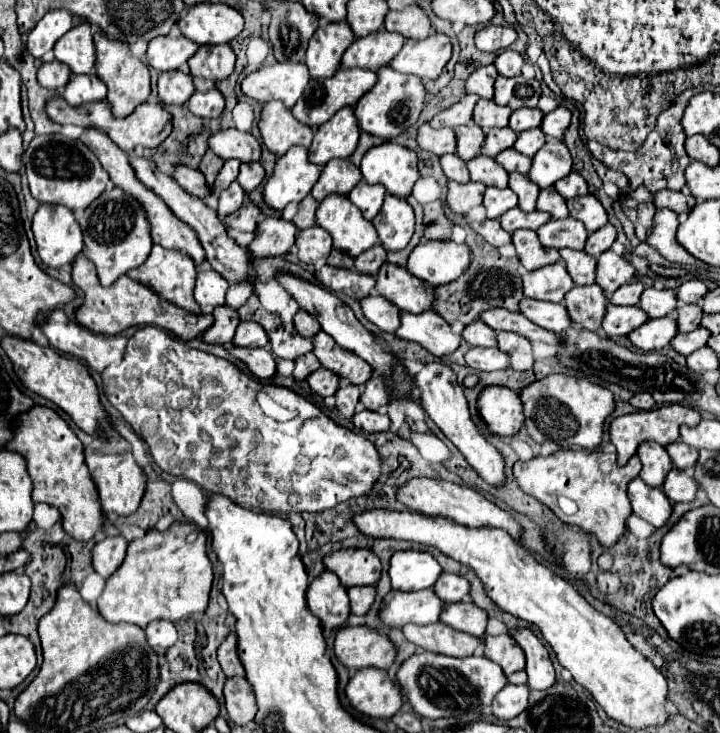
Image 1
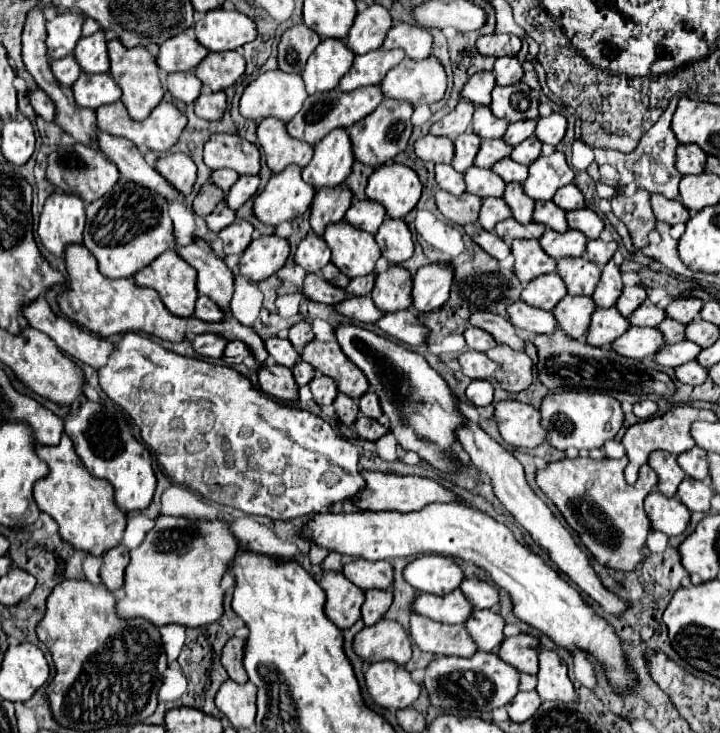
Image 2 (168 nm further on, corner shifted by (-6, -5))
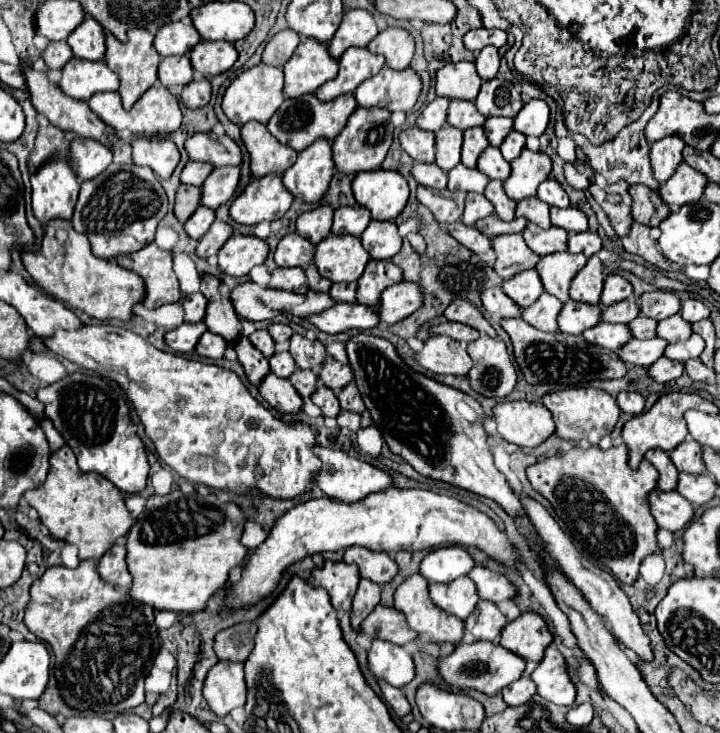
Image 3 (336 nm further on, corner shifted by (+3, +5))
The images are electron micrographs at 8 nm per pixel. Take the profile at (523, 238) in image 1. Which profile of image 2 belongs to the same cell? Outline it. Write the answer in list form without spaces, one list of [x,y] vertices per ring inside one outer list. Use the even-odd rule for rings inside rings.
[[[515,239],[511,243],[511,253],[515,257],[513,271],[521,283],[529,283],[539,275],[553,273],[557,267],[557,261],[539,249],[539,241]]]

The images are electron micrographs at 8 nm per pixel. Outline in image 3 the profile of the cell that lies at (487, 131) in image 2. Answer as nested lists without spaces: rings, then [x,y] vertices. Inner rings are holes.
[[[452,101],[448,109],[448,123],[458,129],[470,129],[470,127],[482,127],[486,117],[478,113],[476,105],[472,101]]]

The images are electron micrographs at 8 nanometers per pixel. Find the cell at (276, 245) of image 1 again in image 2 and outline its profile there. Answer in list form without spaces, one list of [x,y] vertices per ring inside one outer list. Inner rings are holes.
[[[277,235],[255,239],[239,259],[239,275],[257,283],[275,275],[289,257],[289,243]]]

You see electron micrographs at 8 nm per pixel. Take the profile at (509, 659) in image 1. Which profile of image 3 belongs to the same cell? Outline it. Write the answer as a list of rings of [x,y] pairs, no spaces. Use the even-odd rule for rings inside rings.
[[[522,613],[510,621],[500,633],[500,645],[512,653],[522,655],[526,661],[540,661],[544,649],[552,643],[552,635],[544,619],[536,613]]]

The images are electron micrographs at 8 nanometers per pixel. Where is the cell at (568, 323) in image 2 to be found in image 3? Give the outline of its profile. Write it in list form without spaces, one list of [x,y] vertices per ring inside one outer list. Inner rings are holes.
[[[542,293],[538,301],[524,309],[522,319],[542,331],[558,331],[558,313],[562,311],[562,301]]]

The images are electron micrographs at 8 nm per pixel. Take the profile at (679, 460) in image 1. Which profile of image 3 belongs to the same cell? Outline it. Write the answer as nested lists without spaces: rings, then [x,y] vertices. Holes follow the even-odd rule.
[[[686,439],[682,445],[678,445],[672,453],[672,463],[676,465],[678,471],[698,475],[704,471],[704,461],[702,461],[702,449],[696,441]]]

